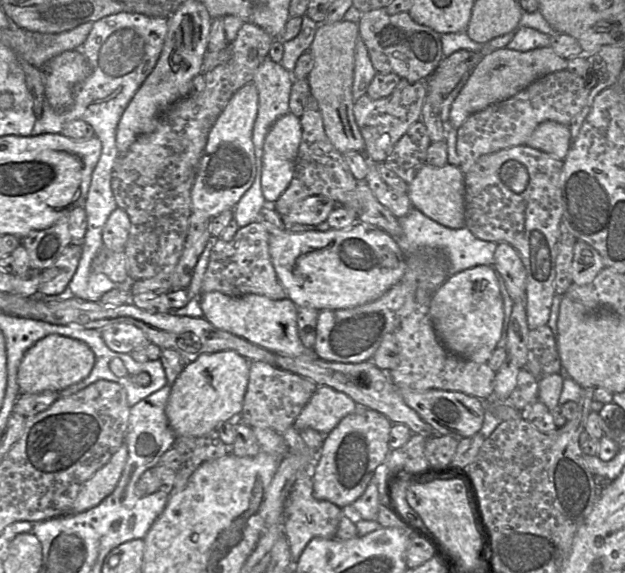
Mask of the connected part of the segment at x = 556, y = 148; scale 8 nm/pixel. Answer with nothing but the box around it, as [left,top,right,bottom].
[526,121,572,160]

